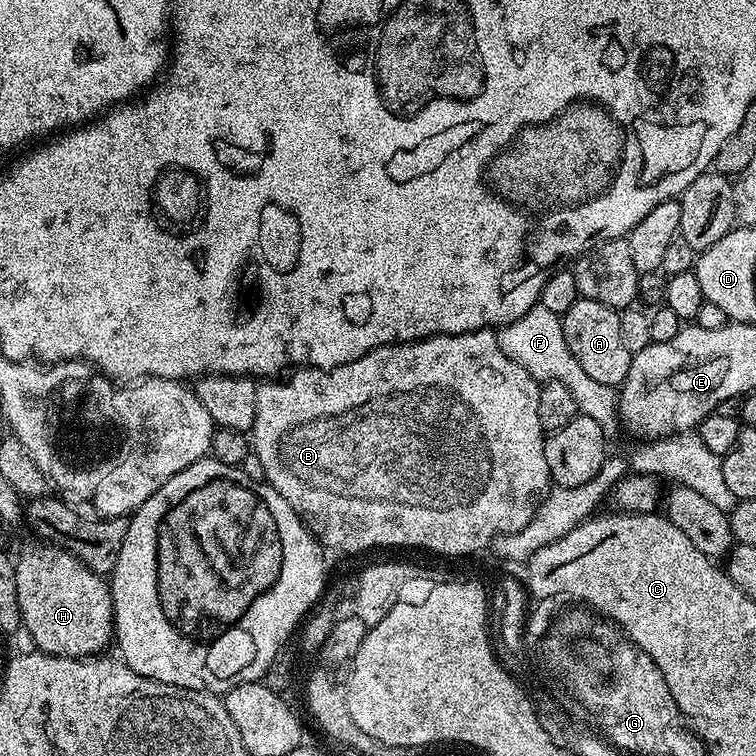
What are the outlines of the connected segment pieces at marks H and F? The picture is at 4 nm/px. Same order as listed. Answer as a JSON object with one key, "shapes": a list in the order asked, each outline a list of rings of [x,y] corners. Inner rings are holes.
{"shapes":[[[[47,542],[16,560],[18,606],[23,631],[35,647],[51,656],[75,660],[95,657],[111,643],[112,592],[101,573],[90,570],[74,554]]],[[[533,310],[522,314],[522,318],[503,325],[496,332],[498,344],[502,346],[502,354],[506,354],[511,360],[518,362],[536,380],[541,382],[550,380],[562,382],[562,386],[566,386],[566,390],[570,390],[570,394],[574,394],[574,402],[578,402],[580,415],[586,418],[594,418],[594,422],[603,424],[605,433],[612,434],[612,431],[616,428],[616,424],[618,425],[617,389],[611,384],[594,382],[594,378],[590,378],[590,374],[586,374],[586,370],[582,370],[582,365],[578,363],[578,358],[574,358],[574,354],[570,354],[570,346],[566,346],[566,338],[562,334],[560,322],[561,317],[559,315],[543,310]]]]}

